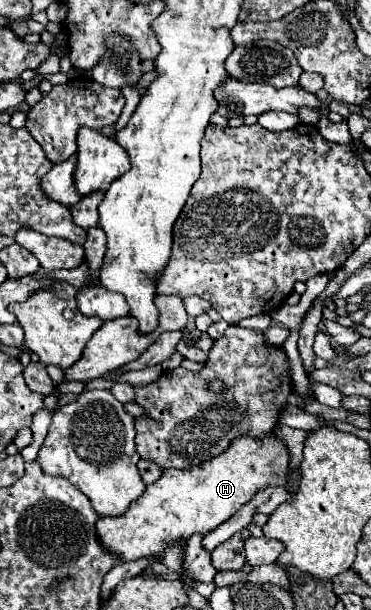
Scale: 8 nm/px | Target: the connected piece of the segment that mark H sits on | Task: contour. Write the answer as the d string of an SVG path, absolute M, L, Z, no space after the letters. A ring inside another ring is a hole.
M270 432L260 440L254 440L250 436L248 438L240 436L220 456L206 460L200 466L194 466L194 468L188 468L188 470L166 468L162 472L162 478L156 480L154 484L148 484L144 494L130 504L126 514L122 514L118 518L100 518L96 522L100 542L108 550L112 550L114 554L122 556L124 562L138 560L138 558L144 558L144 556L152 556L152 554L164 556L164 548L170 542L174 542L176 538L186 540L196 532L200 532L200 534L212 532L222 522L232 518L240 510L240 506L244 506L258 490L262 490L264 486L276 486L282 480L286 466L288 466L288 450L284 448L284 442L278 434Z

